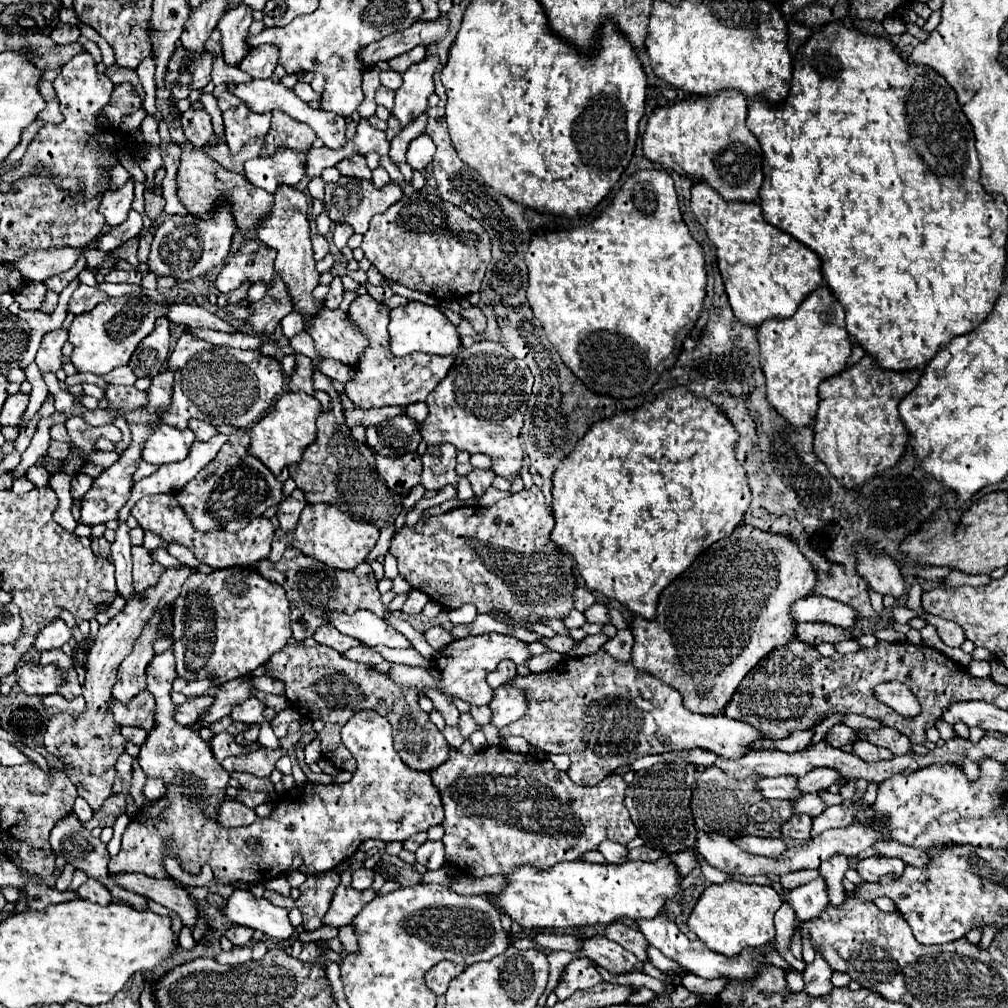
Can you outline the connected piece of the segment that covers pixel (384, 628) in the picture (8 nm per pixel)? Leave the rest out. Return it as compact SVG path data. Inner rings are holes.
M366 610L356 612L352 616L342 614L342 612L340 614L334 612L328 616L328 620L342 634L358 638L366 646L378 646L378 644L384 644L390 648L410 648L412 646L406 640L406 636L402 636L400 632L390 628L390 624L384 618L378 618Z

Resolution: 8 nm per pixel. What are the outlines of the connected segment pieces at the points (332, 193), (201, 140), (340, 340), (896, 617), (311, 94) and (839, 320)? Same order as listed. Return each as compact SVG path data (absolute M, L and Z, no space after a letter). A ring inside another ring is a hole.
M340 178L338 182L328 182L326 184L326 194L324 194L324 208L334 224L350 224L356 234L366 234L368 222L374 214L382 214L388 210L394 202L402 198L402 190L396 184L388 184L382 190L376 190L372 182L368 180L358 180L358 178Z
M186 110L182 114L182 128L184 128L184 136L194 146L206 146L206 140L214 136L210 114L206 110Z
M324 308L306 326L306 332L314 338L316 350L326 356L340 360L342 364L354 366L366 350L366 338L354 328L342 310Z
M896 606L892 610L892 620L900 622L900 624L908 624L912 620L912 610L906 608L906 606Z
M298 82L296 86L294 86L294 92L304 100L304 102L312 102L312 100L320 100L320 96L312 90L312 86L310 84L306 84L306 82Z
M820 286L790 320L766 320L758 326L760 366L766 376L770 404L796 428L810 426L818 410L818 384L846 368L850 336L844 324L844 308L828 286Z

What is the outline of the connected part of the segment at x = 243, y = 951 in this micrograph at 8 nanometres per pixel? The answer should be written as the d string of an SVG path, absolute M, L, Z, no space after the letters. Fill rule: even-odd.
M242 946L242 948L232 948L230 952L220 952L216 956L216 960L220 964L230 964L230 966L236 966L236 964L244 964L248 960L252 960L252 948L250 946Z

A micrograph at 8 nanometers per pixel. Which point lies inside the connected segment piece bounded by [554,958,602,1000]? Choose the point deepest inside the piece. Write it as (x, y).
(581, 973)

